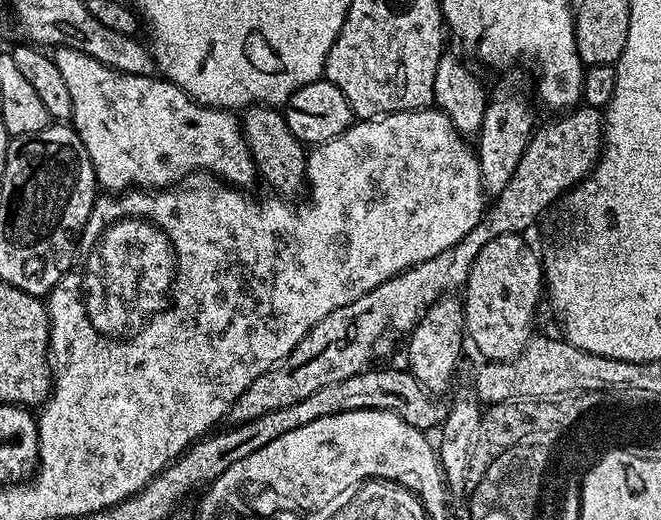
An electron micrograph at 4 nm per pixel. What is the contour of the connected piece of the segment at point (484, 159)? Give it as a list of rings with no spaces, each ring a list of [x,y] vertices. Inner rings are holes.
[[[500,92],[496,100],[489,99],[485,103],[482,126],[478,133],[480,148],[475,149],[475,154],[480,163],[482,186],[489,197],[499,196],[502,190],[506,190],[506,182],[514,178],[514,170],[518,170],[518,162],[537,123],[535,120],[532,104],[524,92]]]

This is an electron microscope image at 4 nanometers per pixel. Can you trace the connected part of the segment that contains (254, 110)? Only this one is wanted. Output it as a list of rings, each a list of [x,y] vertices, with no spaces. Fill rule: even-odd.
[[[248,106],[243,109],[242,131],[244,140],[256,163],[256,171],[273,188],[275,195],[280,198],[293,198],[300,191],[305,191],[308,174],[308,158],[305,145],[301,144],[284,121],[283,111],[272,106]]]

